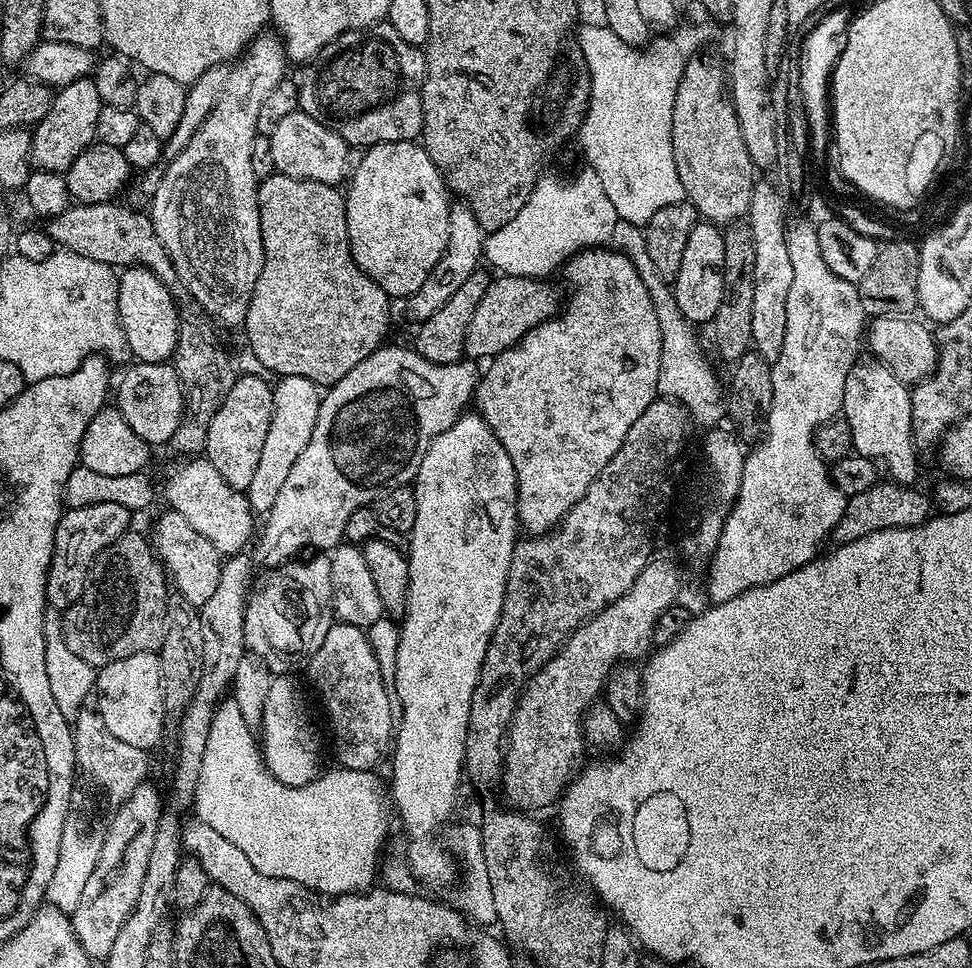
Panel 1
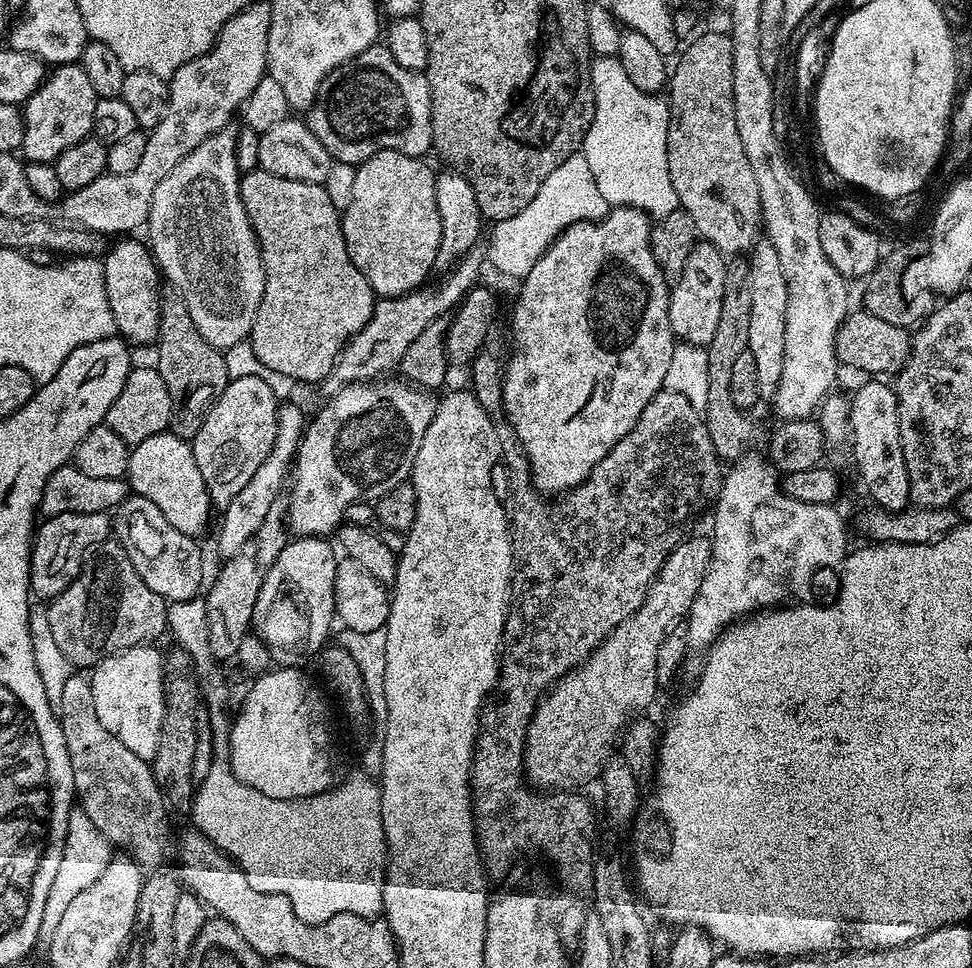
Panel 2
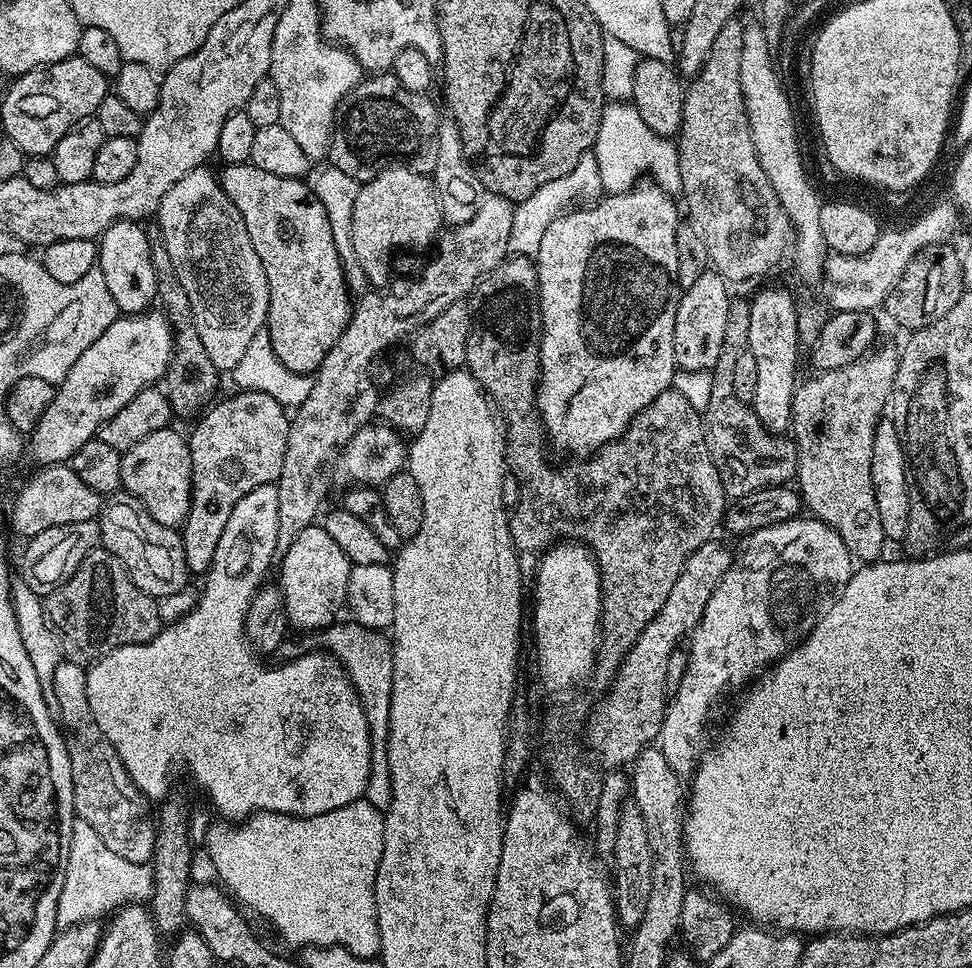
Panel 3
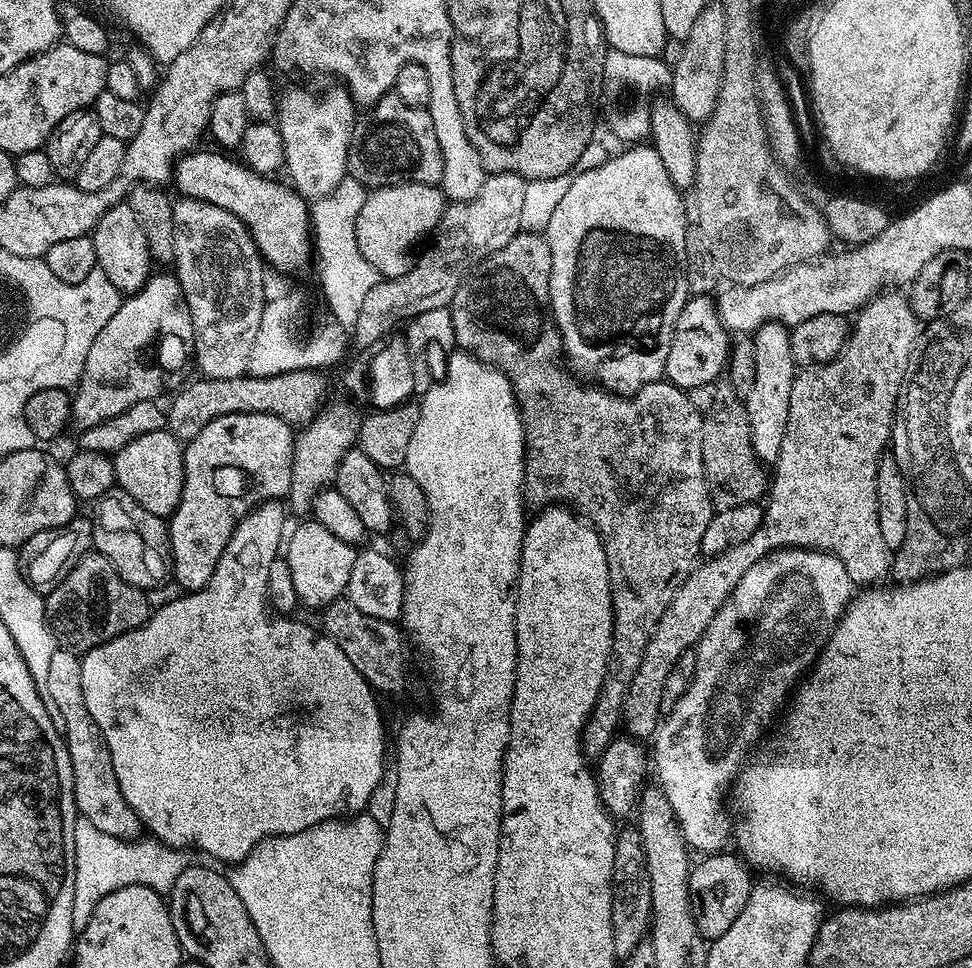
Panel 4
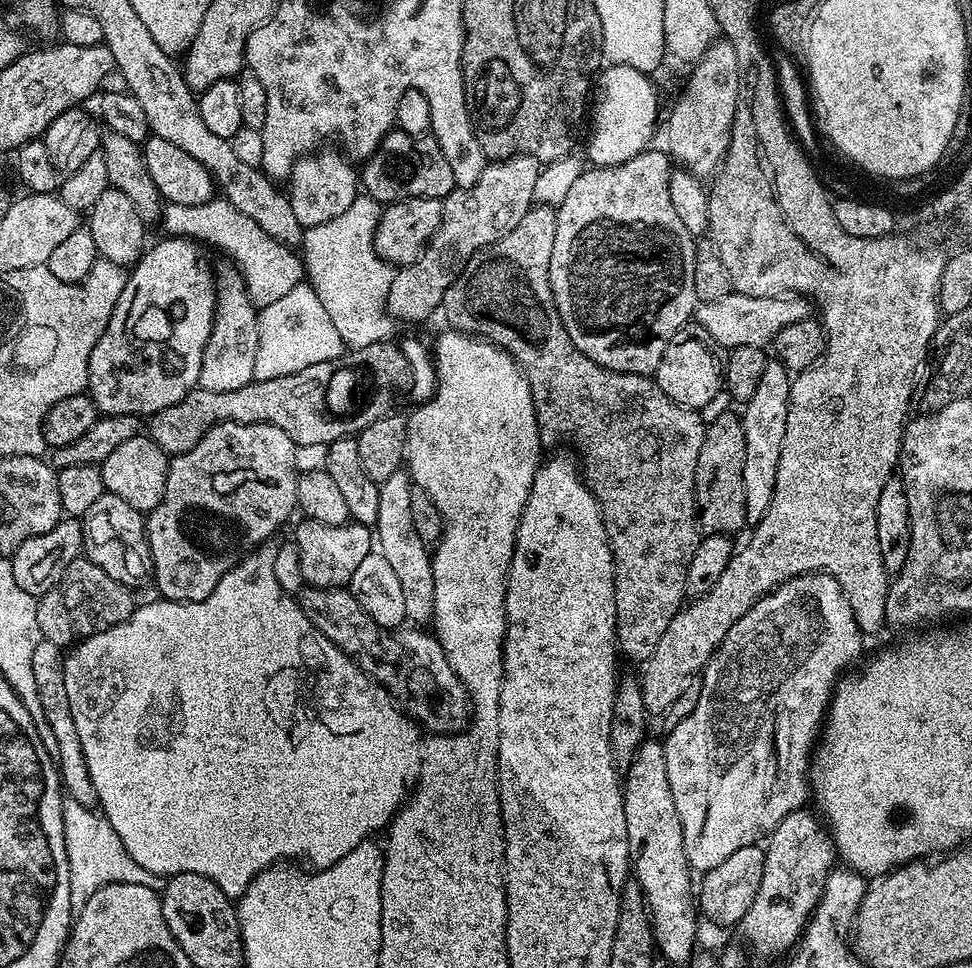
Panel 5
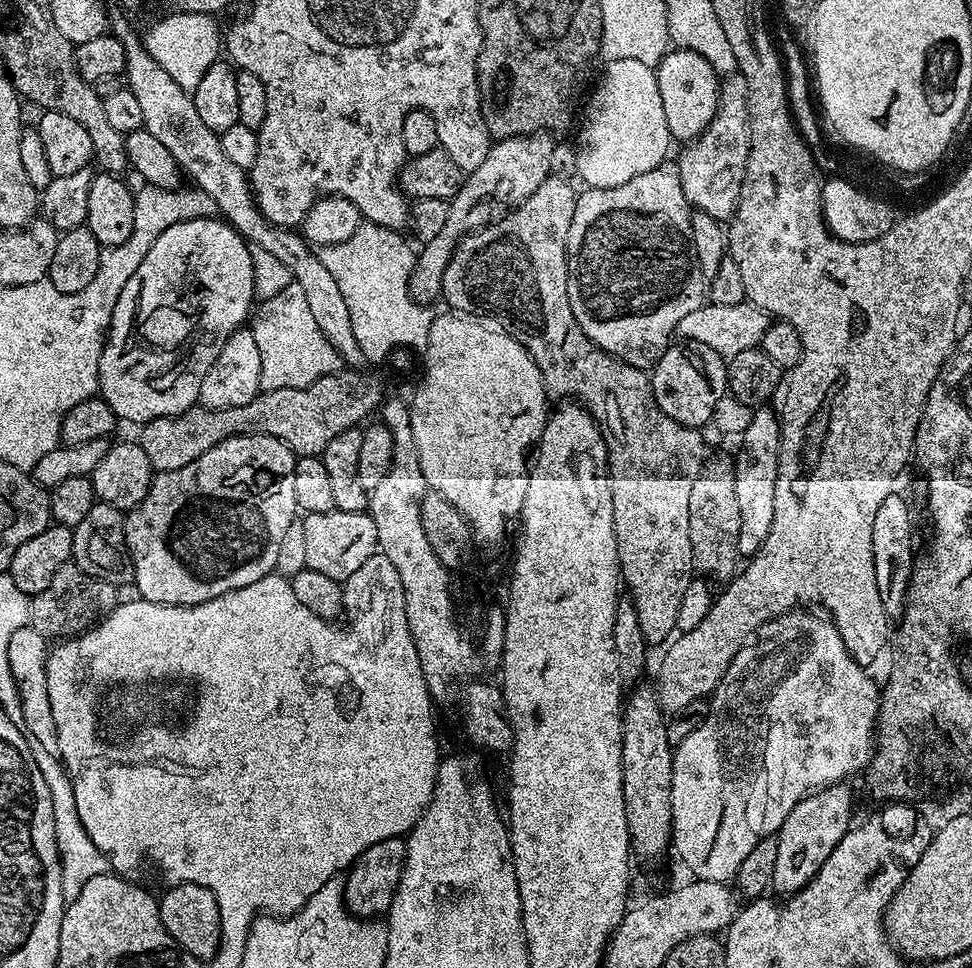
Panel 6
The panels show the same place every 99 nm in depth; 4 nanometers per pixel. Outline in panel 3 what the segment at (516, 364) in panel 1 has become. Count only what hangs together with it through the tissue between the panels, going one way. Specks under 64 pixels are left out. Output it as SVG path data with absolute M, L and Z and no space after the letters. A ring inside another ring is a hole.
M651 178L641 179L628 192L613 192L589 203L563 212L554 222L550 222L542 246L538 246L534 257L538 274L538 299L540 302L540 383L536 386L536 409L540 412L540 422L544 425L547 443L560 452L569 452L572 458L587 458L599 448L616 440L630 426L630 422L658 394L672 388L672 379L678 371L674 358L674 318L678 314L681 287L678 282L678 244L676 231L682 223L682 212L677 201L661 190Z

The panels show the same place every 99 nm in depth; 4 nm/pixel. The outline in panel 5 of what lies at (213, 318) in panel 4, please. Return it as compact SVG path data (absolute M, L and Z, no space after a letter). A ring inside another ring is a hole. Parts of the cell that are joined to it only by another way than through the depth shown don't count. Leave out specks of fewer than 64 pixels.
M227 262L214 272L216 281L216 313L212 323L212 333L206 342L206 350L202 354L202 370L200 371L199 387L206 390L239 390L253 379L254 358L258 351L257 305L252 304L247 293L244 275L235 263Z

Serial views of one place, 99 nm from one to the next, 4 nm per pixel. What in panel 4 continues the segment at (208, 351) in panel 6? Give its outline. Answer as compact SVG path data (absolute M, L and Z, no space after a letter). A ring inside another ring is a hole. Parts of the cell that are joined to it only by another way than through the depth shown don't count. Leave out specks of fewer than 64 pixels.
M175 275L149 276L148 283L142 290L125 295L121 299L118 314L114 314L114 318L110 318L110 322L102 326L102 334L94 338L94 346L90 346L90 354L86 354L80 380L74 385L74 391L71 393L71 423L77 424L77 429L80 430L98 426L98 422L106 422L106 418L114 418L114 414L130 410L134 402L159 401L163 392L171 393L179 389L185 383L184 371L187 370L188 364L190 368L195 343L192 315Z

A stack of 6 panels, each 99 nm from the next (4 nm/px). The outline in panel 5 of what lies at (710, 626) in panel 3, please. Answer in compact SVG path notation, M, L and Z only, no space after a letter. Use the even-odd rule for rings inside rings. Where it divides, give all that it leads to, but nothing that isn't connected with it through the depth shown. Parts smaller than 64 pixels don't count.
M801 572L799 576L790 578L780 584L768 595L762 597L726 634L726 638L716 647L716 653L708 659L702 675L702 694L698 694L698 706L690 713L690 718L682 718L674 730L663 737L662 743L666 754L666 778L670 778L670 794L674 794L674 806L678 806L678 818L682 822L682 842L686 846L686 858L689 869L703 874L714 870L716 866L726 862L734 850L742 850L742 846L763 841L792 812L799 812L805 807L804 799L810 796L810 761L822 731L828 704L832 700L832 692L836 689L836 681L845 675L846 670L860 656L864 648L865 637L858 622L850 610L850 602L846 602L846 594L842 594L842 586L833 576L824 572Z

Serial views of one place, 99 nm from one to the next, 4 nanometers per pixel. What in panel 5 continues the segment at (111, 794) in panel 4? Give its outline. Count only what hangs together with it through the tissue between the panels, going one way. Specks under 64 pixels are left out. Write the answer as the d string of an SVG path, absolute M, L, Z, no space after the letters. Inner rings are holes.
M41 639L34 650L34 680L38 682L38 694L44 707L43 719L52 727L52 736L56 739L54 756L60 769L60 781L65 793L82 806L92 808L97 803L94 782L90 782L90 770L82 752L82 742L78 742L78 730L74 730L74 718L70 714L70 702L66 698L64 685L65 653L54 642Z

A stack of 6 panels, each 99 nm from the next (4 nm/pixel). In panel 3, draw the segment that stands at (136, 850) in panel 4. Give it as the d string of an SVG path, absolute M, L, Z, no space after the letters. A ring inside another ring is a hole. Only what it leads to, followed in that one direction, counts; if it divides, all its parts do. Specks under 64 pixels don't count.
M79 818L73 819L70 858L66 862L66 882L62 882L62 894L58 900L58 910L56 911L57 929L77 928L79 924L95 921L100 918L96 916L108 911L111 913L113 910L119 910L126 904L144 904L151 901L153 894L154 878L148 864L126 862L126 858L114 854L114 850L109 850L106 842L102 842L102 838L98 838L98 834L94 834L94 826L90 826L90 822Z

